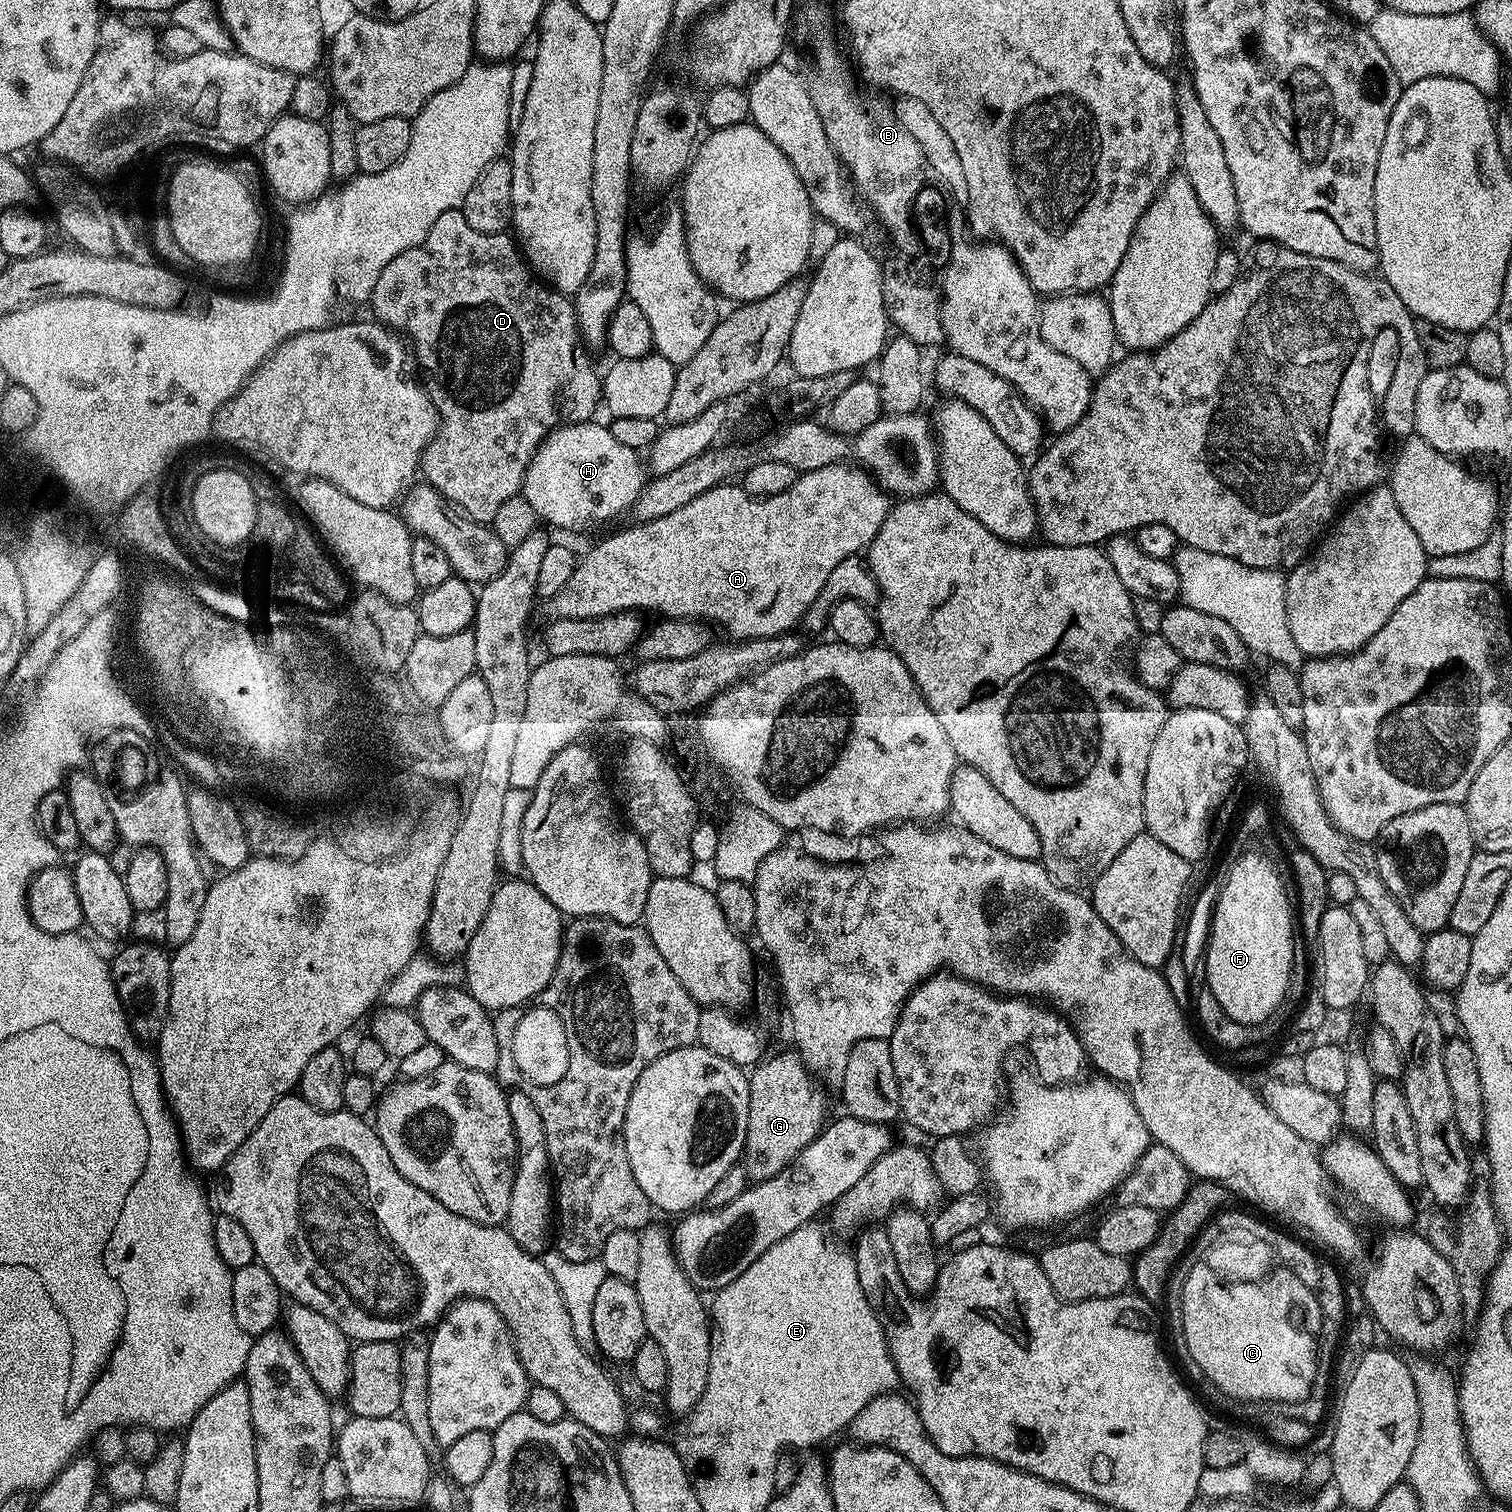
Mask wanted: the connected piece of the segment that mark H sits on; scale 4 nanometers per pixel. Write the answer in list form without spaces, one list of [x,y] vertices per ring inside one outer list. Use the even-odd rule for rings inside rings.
[[[577,423],[576,432],[565,426],[557,427],[528,461],[522,494],[543,523],[545,520],[556,528],[590,528],[608,515],[629,509],[644,489],[645,461],[641,453],[622,446],[603,423],[592,423]]]

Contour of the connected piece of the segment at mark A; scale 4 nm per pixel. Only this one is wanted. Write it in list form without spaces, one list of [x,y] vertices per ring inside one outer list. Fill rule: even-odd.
[[[848,462],[822,466],[813,472],[797,475],[794,486],[777,496],[752,496],[744,491],[739,483],[729,482],[720,484],[716,488],[706,490],[698,498],[686,502],[682,510],[674,510],[674,514],[666,514],[660,518],[634,522],[622,530],[612,533],[594,545],[584,556],[577,561],[577,566],[563,588],[566,596],[560,596],[560,614],[568,619],[601,618],[618,612],[643,612],[652,610],[660,612],[666,618],[678,620],[699,620],[709,625],[721,624],[729,632],[731,639],[736,642],[745,640],[766,640],[769,636],[781,636],[784,632],[792,632],[795,624],[799,625],[812,607],[812,603],[820,597],[820,591],[826,586],[826,578],[830,578],[830,570],[838,566],[846,558],[863,553],[872,539],[878,534],[882,522],[886,522],[890,507],[889,493],[885,492],[863,468],[853,466]]]

